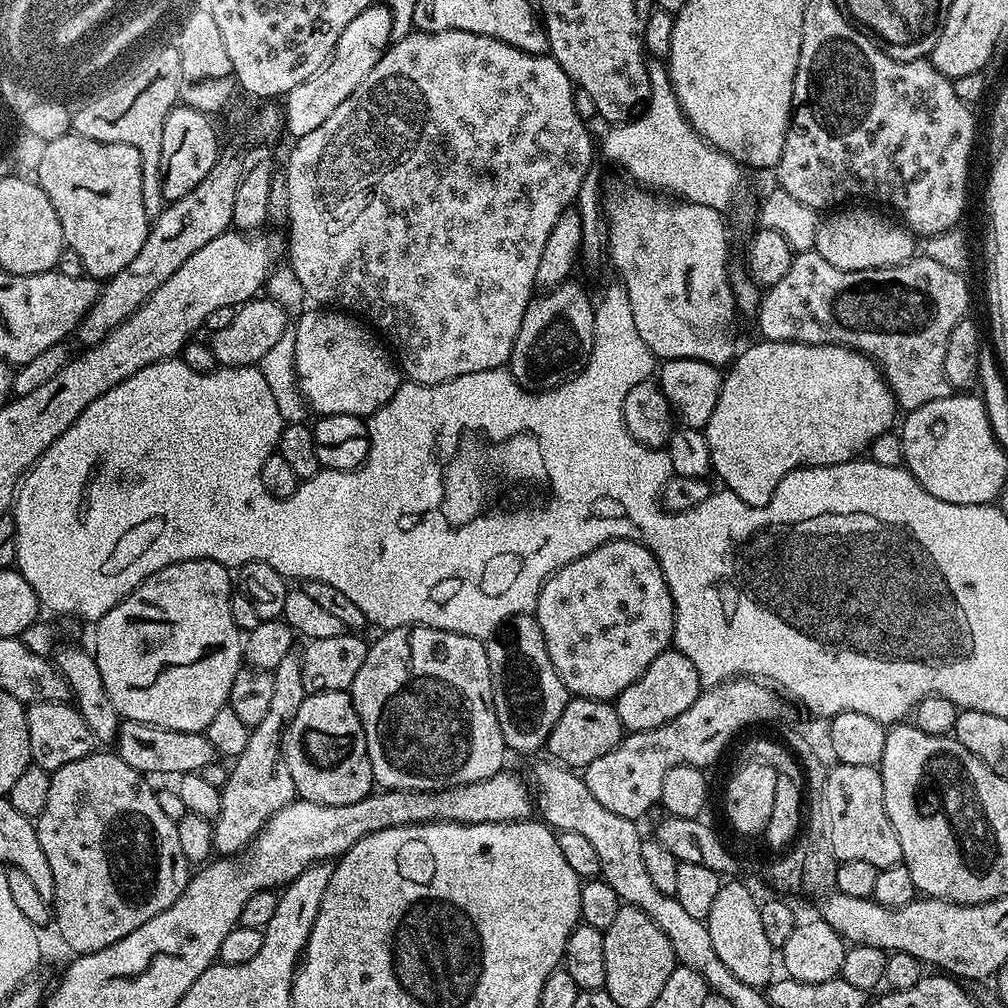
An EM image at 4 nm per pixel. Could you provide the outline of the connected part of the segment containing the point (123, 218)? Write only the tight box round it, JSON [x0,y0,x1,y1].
[34,134,150,282]

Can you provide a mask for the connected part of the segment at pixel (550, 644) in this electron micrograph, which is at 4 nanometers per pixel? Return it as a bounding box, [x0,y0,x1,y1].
[534,538,676,701]

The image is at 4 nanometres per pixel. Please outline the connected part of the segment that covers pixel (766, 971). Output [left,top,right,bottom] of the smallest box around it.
[706,880,774,989]

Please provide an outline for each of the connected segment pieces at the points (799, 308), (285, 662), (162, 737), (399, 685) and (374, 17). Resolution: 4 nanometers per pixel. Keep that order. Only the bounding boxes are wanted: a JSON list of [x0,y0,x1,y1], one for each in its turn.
[[754,250,969,413],[213,654,306,854],[114,720,218,777],[350,626,506,791],[282,2,393,138]]

